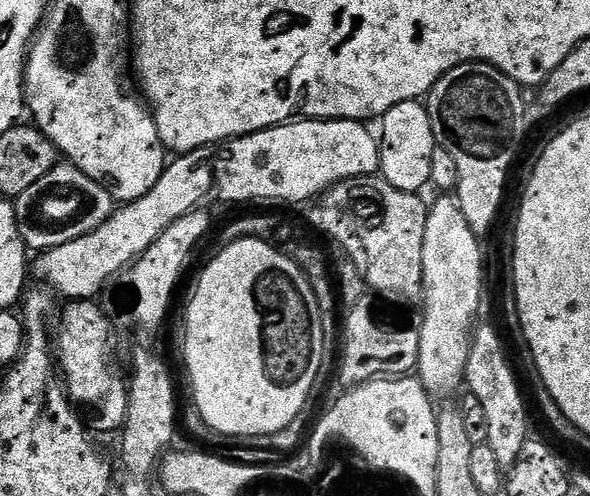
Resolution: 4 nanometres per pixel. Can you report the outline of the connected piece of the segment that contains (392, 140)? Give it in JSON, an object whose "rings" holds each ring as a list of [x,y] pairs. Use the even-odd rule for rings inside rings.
{"rings":[[[422,101],[402,102],[397,108],[389,108],[381,119],[383,131],[378,131],[379,139],[379,174],[382,181],[393,188],[401,188],[401,192],[419,194],[428,189],[431,177],[429,167],[433,161],[433,152],[437,148],[433,136],[433,124],[429,120],[429,112]]]}

